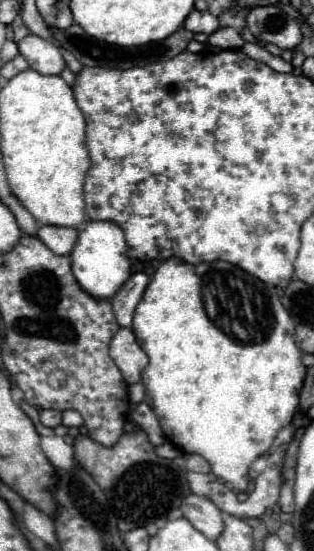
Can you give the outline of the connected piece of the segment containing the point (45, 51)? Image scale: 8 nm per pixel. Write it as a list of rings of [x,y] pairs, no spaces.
[[[30,34],[18,44],[18,48],[20,54],[28,60],[30,68],[40,74],[60,74],[66,68],[60,48],[50,40]]]

